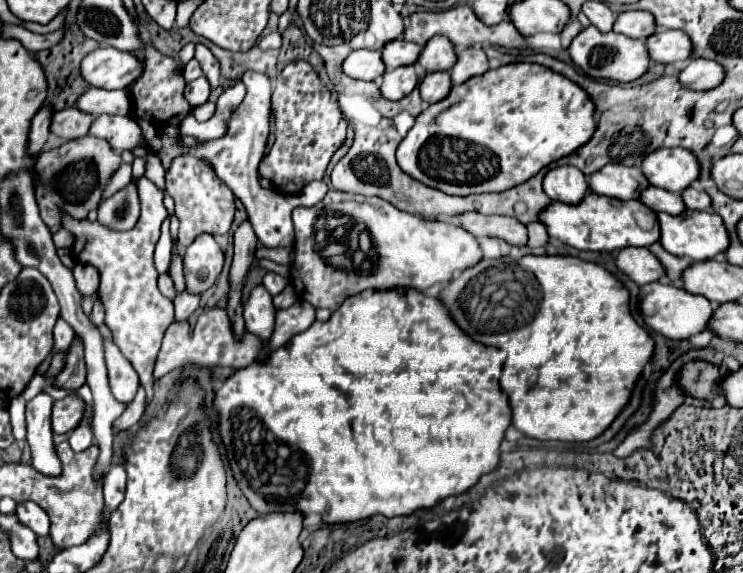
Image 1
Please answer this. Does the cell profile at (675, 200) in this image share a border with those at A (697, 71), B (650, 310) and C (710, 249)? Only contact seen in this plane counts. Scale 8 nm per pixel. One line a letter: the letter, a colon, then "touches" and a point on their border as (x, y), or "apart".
A: apart
B: apart
C: touches (672, 215)

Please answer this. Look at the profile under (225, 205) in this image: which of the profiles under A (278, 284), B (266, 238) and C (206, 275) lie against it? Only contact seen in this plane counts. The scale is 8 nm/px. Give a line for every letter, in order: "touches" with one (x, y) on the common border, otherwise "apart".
A: apart
B: touches (221, 180)
C: touches (199, 235)

